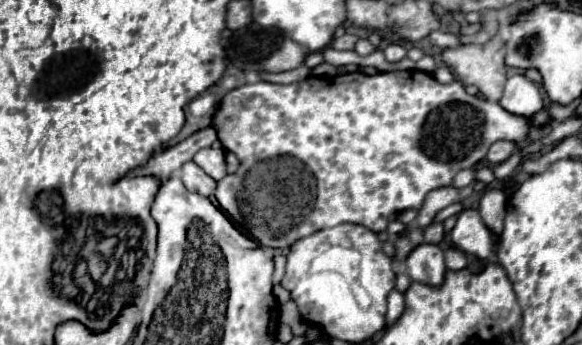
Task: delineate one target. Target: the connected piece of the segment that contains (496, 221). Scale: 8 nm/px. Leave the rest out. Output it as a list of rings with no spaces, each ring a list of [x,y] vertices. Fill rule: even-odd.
[[[488,189],[480,199],[480,217],[484,219],[486,227],[492,227],[494,235],[502,235],[504,229],[504,207],[506,207],[506,193],[502,189]]]

